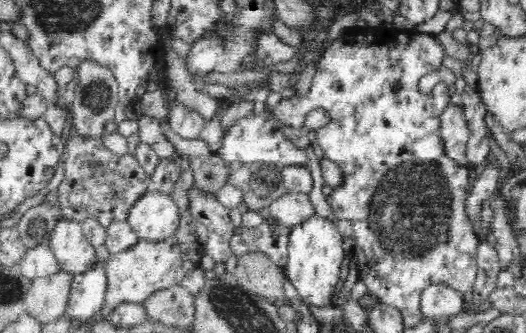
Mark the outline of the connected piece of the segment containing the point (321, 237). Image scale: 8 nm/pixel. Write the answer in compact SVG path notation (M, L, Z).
M318 215L291 228L287 274L302 299L316 311L334 306L340 283L340 267L345 255L343 241L344 237L336 223Z

